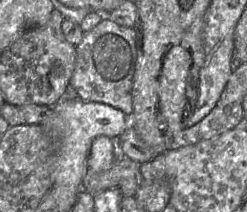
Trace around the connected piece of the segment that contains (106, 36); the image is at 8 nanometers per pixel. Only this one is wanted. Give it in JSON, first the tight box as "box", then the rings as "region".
{"box":[69,16,136,116],"region":[[[104,16],[94,28],[83,32],[75,51],[75,65],[69,81],[72,93],[83,101],[108,104],[130,116],[133,111],[131,89],[136,62],[135,28],[120,26]]]}

